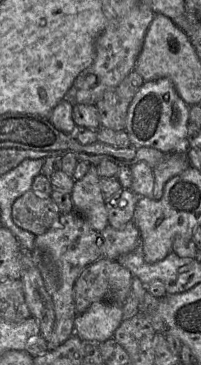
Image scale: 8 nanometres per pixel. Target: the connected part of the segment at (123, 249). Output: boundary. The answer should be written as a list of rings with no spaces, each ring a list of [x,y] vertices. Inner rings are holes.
[[[133,221],[121,229],[114,229],[108,225],[100,235],[103,240],[100,258],[117,260],[121,255],[132,252],[140,245],[140,231]]]

